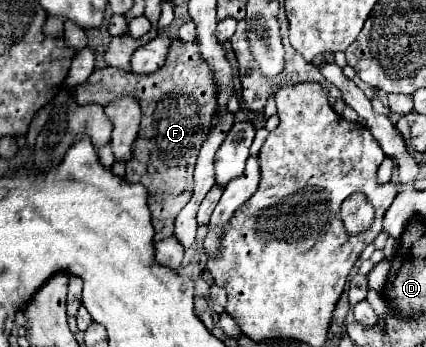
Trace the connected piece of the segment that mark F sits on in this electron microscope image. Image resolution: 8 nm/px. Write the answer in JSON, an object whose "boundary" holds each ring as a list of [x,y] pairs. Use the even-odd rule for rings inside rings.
{"boundary":[[[173,39],[171,47],[169,47],[169,55],[163,63],[161,69],[157,69],[151,75],[135,75],[135,73],[125,73],[121,69],[113,69],[113,67],[105,67],[105,69],[97,69],[91,73],[91,77],[73,89],[73,99],[79,105],[87,105],[87,103],[99,103],[103,107],[109,105],[109,99],[117,99],[117,97],[133,97],[139,101],[141,111],[143,111],[143,119],[141,119],[141,131],[139,131],[139,139],[133,145],[133,159],[127,163],[127,183],[141,183],[147,187],[149,191],[149,211],[153,217],[153,227],[155,227],[155,237],[153,241],[163,241],[167,237],[173,235],[173,221],[175,215],[181,211],[181,207],[185,205],[185,201],[189,201],[191,191],[193,191],[193,165],[197,161],[197,153],[205,141],[205,137],[209,135],[209,127],[211,127],[211,115],[215,111],[215,89],[213,89],[213,73],[211,69],[205,65],[201,53],[199,53],[199,45],[197,43],[183,43],[181,39]]]}

